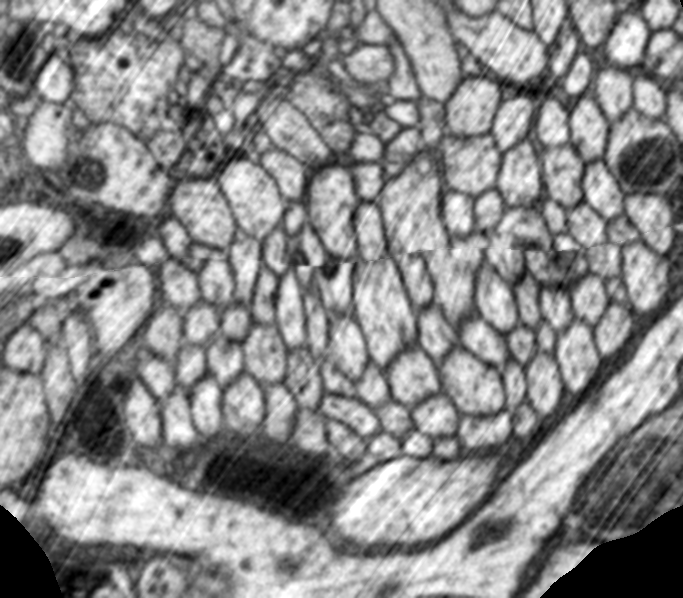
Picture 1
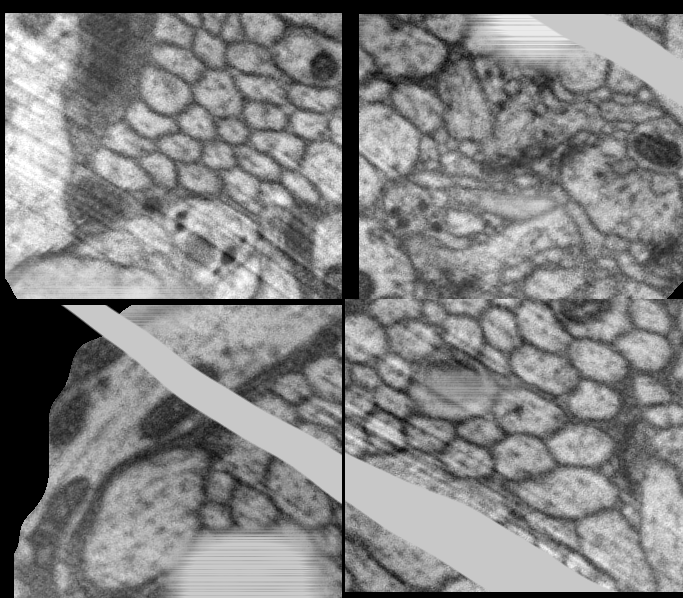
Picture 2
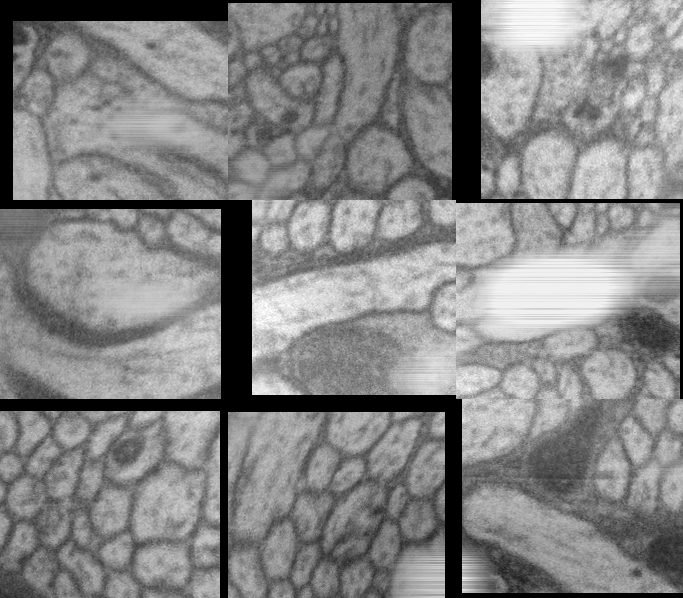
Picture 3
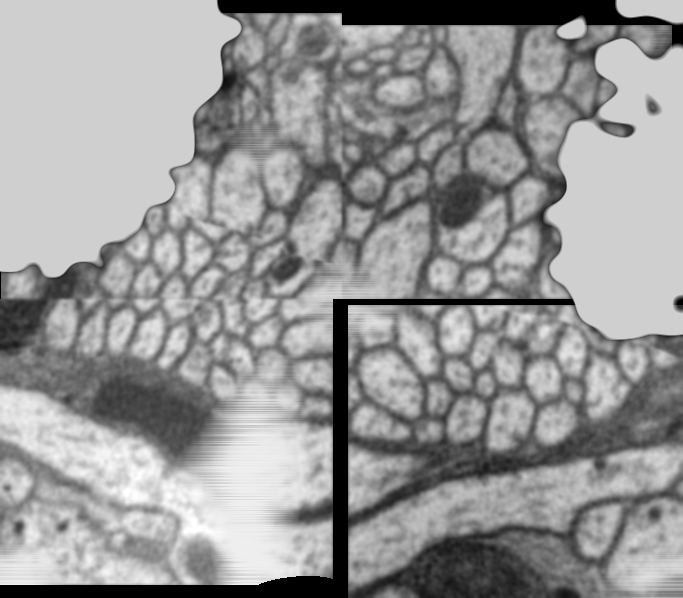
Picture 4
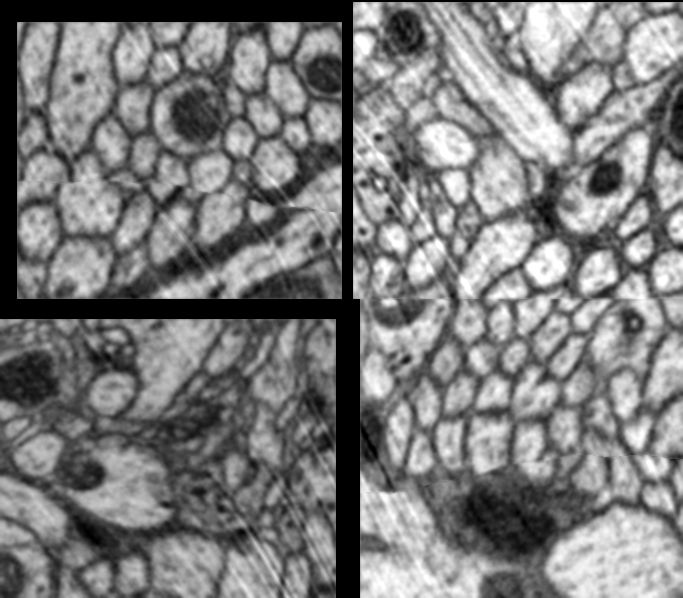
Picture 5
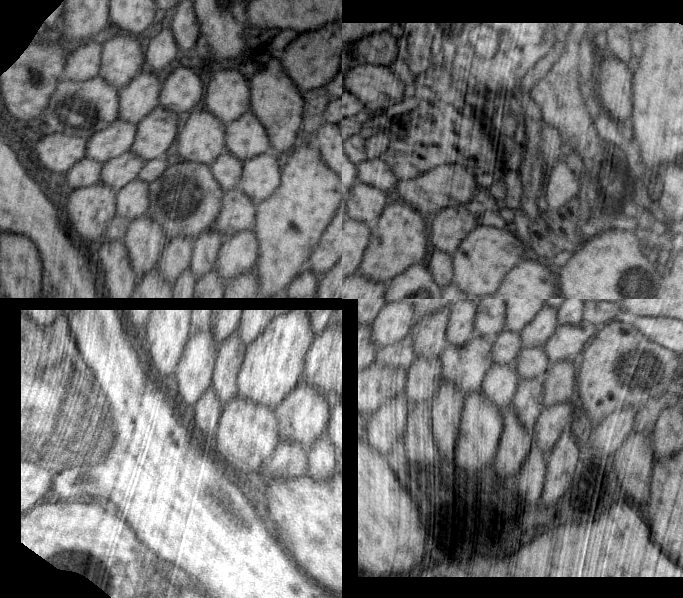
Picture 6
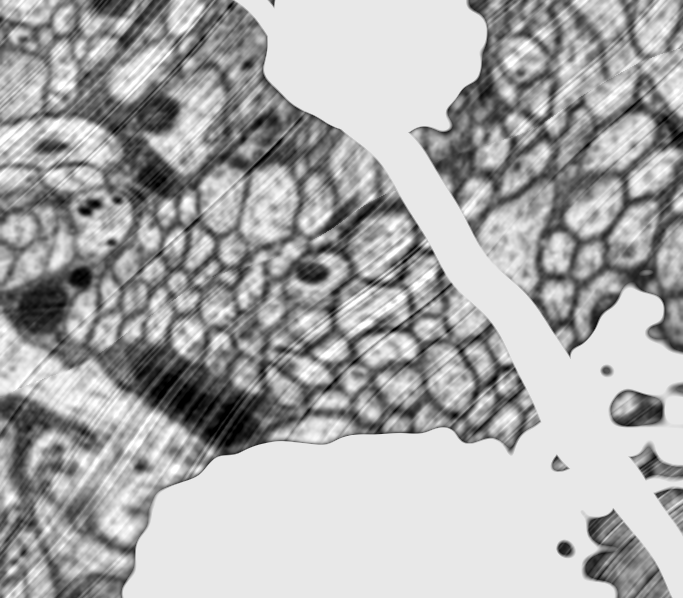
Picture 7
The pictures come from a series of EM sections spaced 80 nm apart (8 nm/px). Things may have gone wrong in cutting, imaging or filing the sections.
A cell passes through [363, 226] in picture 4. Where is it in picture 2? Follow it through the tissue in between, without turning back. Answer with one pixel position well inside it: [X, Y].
[449, 23]

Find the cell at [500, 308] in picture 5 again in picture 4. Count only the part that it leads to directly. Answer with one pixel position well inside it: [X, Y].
[166, 248]

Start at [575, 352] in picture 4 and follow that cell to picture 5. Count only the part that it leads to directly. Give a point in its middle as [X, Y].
[240, 139]

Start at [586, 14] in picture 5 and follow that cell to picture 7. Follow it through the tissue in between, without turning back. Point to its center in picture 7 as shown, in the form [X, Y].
[660, 5]

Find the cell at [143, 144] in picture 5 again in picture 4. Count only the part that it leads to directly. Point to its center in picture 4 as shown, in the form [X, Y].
[484, 342]

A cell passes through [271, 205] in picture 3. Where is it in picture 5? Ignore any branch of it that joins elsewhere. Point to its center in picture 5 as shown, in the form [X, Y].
[131, 230]

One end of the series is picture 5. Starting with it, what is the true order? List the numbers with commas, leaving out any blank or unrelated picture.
5, 6, 2, 7, 1, 3, 4

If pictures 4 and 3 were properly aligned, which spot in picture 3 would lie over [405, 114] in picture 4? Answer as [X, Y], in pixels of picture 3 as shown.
[297, 99]

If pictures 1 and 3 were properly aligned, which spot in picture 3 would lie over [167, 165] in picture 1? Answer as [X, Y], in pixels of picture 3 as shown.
[548, 107]

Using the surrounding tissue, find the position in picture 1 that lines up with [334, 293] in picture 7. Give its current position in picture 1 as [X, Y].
[356, 300]

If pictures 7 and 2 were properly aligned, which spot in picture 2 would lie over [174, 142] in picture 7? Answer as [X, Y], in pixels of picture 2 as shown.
[335, 256]

